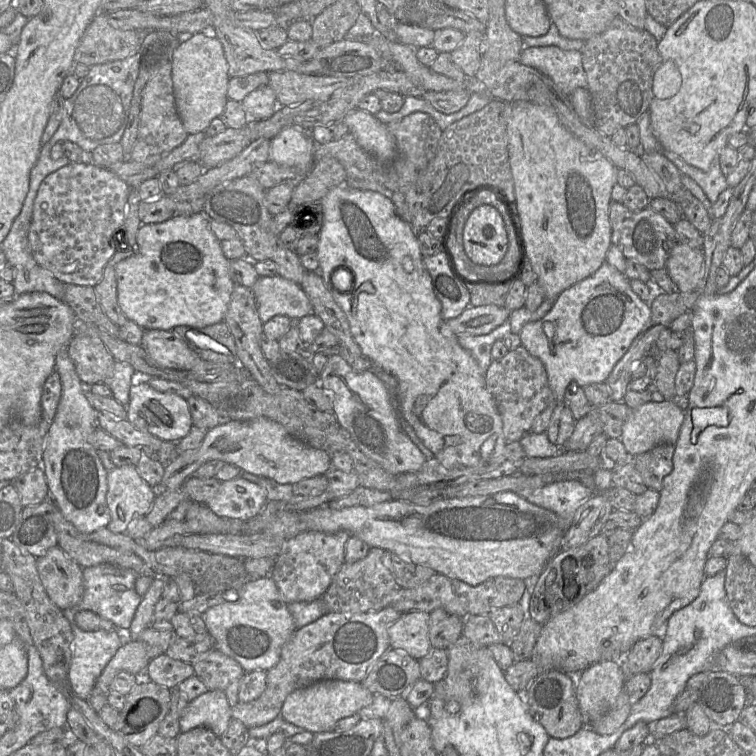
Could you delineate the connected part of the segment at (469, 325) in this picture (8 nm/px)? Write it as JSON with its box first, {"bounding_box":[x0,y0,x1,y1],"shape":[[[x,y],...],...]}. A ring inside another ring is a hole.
{"bounding_box":[445,306,510,335],"shape":[[[468,306],[458,317],[445,321],[453,334],[486,335],[510,317],[504,306]]]}

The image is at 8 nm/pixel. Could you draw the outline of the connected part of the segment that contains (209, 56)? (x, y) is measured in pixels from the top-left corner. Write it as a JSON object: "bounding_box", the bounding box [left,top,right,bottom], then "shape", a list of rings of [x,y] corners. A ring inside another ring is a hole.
{"bounding_box":[172,31,230,132],"shape":[[[201,31],[176,48],[172,57],[172,80],[178,116],[187,132],[205,132],[211,121],[220,117],[228,101],[230,76],[221,42],[211,31]]]}

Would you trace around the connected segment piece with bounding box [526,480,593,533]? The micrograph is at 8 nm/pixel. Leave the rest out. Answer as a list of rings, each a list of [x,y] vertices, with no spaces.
[[[560,480],[535,490],[526,499],[554,512],[561,520],[565,533],[578,507],[592,494],[593,491],[579,480]]]

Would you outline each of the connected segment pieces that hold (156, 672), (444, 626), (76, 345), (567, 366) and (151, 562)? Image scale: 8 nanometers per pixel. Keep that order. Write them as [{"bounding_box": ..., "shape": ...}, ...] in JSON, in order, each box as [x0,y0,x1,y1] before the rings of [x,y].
[{"bounding_box":[145,654,195,689],"shape":[[[161,654],[152,658],[145,671],[145,679],[173,689],[185,679],[195,675],[191,663]]]},{"bounding_box":[429,609,463,649],"shape":[[[443,609],[429,613],[429,640],[432,649],[447,649],[462,635],[463,619]]]},{"bounding_box":[68,335,116,386],"shape":[[[74,335],[68,353],[84,386],[104,383],[112,375],[116,360],[100,339]]]},{"bounding_box":[519,261,650,434],"shape":[[[605,261],[590,277],[564,290],[542,319],[525,324],[519,333],[521,345],[543,363],[553,394],[553,401],[535,418],[530,432],[539,434],[546,431],[553,410],[563,402],[566,388],[571,382],[576,382],[582,388],[605,382],[650,317],[650,302],[641,300],[631,289],[629,279]]]},{"bounding_box":[53,508,156,576],"shape":[[[58,508],[53,514],[53,525],[58,539],[58,547],[77,562],[82,568],[110,563],[122,568],[129,568],[139,576],[156,576],[156,561],[154,551],[146,549],[138,540],[126,533],[113,533],[106,527],[92,533],[82,533],[67,521]]]}]

